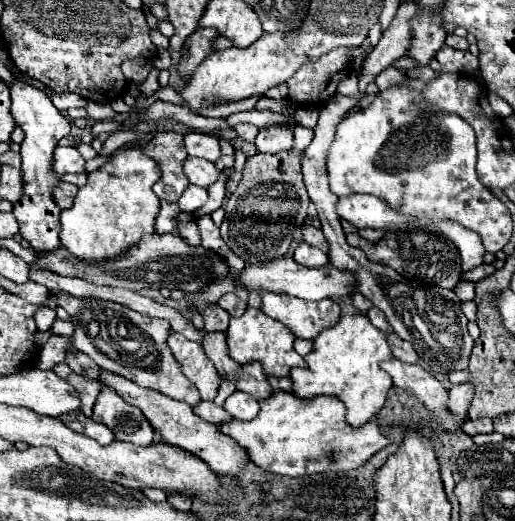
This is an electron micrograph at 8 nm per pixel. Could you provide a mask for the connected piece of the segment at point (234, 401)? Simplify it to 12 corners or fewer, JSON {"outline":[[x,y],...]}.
{"outline":[[236,390],[224,410],[236,420],[256,418],[260,406],[254,396]]}

